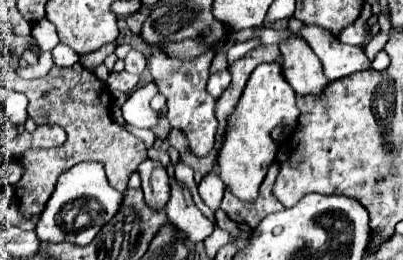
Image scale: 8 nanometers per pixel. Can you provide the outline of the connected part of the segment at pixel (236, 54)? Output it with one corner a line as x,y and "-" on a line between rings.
250,38
250,40
246,40
246,42
238,42
238,44
234,44
228,52
226,52
226,60
228,60
228,66
230,64
234,64
236,60
240,60
250,48
254,48
258,44
258,38

